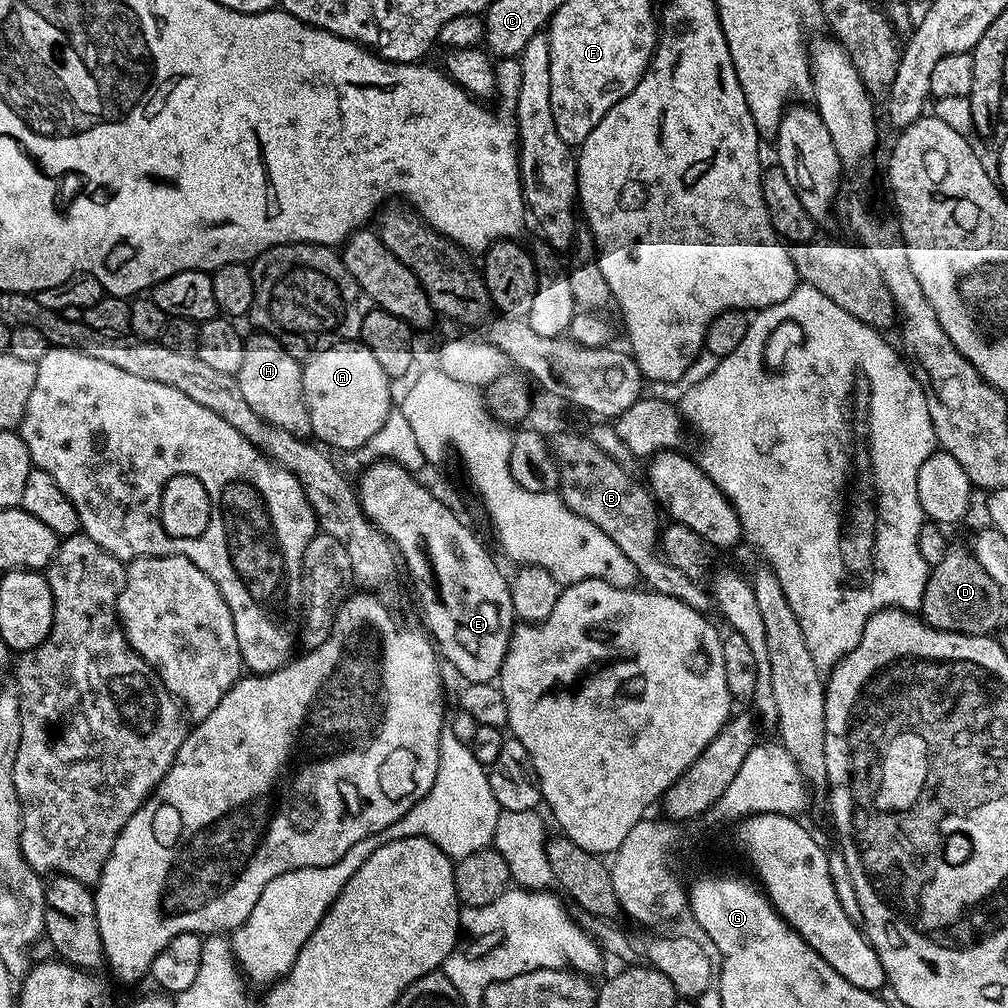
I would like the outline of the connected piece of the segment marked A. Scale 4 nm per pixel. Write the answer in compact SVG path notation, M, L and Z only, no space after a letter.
M359 342L335 344L309 356L302 368L302 386L304 401L310 410L312 436L329 449L351 450L362 447L381 429L389 412L394 408L394 396L392 400L392 392L388 389L388 384L390 377L384 373L382 366L378 366L374 354L370 354L367 346Z

